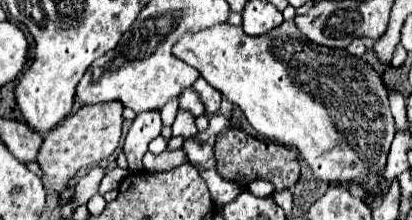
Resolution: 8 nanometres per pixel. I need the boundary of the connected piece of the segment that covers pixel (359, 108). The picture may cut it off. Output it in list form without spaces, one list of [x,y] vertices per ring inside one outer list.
[[[285,20],[279,28],[265,36],[247,36],[239,26],[231,26],[227,22],[217,24],[195,34],[185,34],[173,46],[173,54],[197,68],[213,88],[217,88],[229,102],[237,104],[249,124],[265,140],[287,148],[295,146],[313,170],[315,178],[327,182],[357,182],[365,200],[373,200],[375,192],[379,192],[381,174],[395,136],[395,120],[381,74],[375,72],[365,60],[349,54],[347,50],[311,42],[297,30],[293,20]]]

